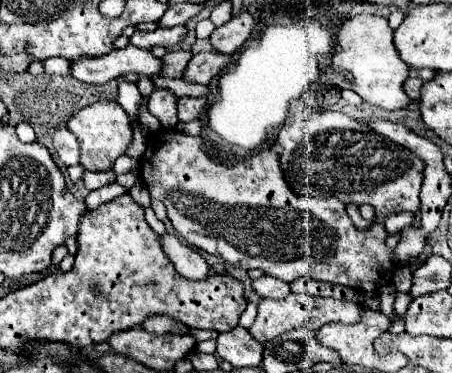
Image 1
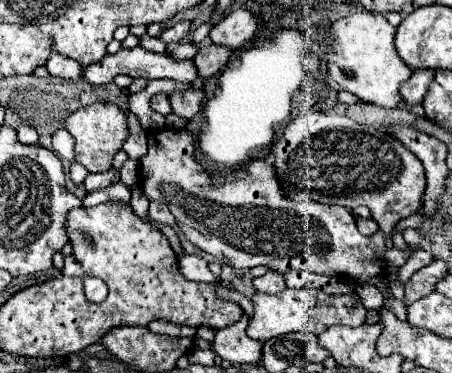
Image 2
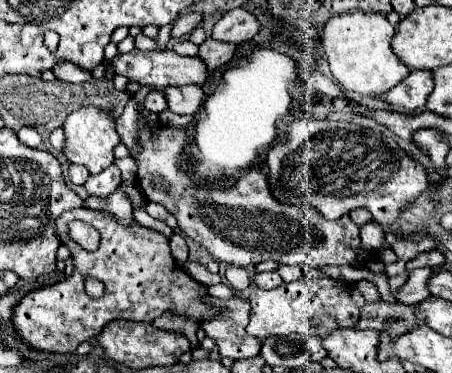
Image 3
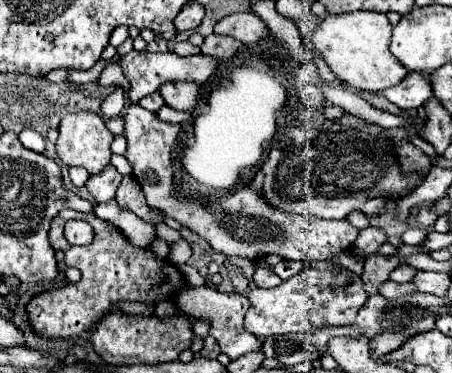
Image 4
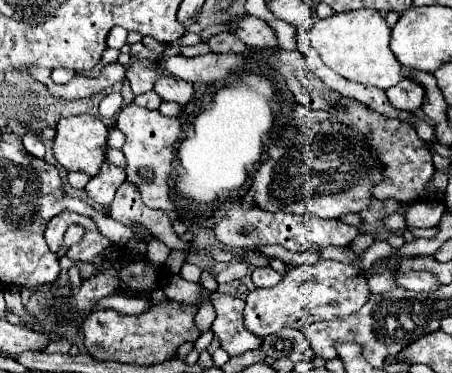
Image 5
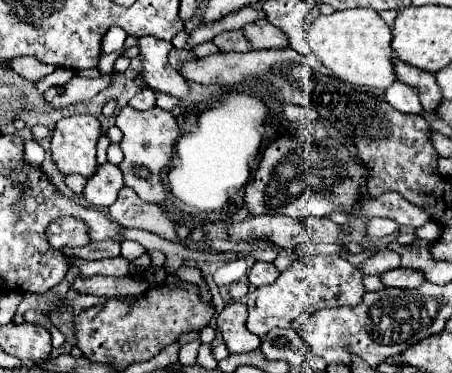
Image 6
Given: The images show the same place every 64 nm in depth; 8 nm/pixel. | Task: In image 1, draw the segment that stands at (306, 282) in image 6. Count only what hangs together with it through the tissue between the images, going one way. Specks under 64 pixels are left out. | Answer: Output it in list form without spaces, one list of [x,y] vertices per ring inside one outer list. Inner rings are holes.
[[[294,294],[286,296],[282,300],[268,300],[260,298],[258,302],[258,316],[254,324],[248,328],[248,332],[258,342],[268,342],[292,328],[308,328],[308,330],[320,330],[324,324],[330,322],[344,322],[344,324],[356,324],[360,322],[362,306],[352,300],[336,300],[336,298],[322,298],[322,296],[310,296],[310,294]]]

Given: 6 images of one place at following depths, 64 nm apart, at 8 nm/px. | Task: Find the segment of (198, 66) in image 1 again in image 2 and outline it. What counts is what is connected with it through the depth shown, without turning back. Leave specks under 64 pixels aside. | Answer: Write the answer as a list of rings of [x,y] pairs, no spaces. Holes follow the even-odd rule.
[[[206,42],[204,46],[200,46],[194,62],[196,62],[196,66],[200,66],[200,76],[210,78],[226,66],[230,56],[232,56],[232,48],[220,46],[214,42]]]

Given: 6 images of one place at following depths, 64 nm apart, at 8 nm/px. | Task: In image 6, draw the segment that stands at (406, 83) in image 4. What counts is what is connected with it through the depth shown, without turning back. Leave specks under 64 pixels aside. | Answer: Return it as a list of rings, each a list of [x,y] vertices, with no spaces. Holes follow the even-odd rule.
[[[394,82],[390,88],[386,88],[384,98],[388,100],[388,104],[392,104],[396,110],[400,112],[408,112],[408,114],[422,114],[422,104],[418,100],[418,90],[410,88],[402,82]]]

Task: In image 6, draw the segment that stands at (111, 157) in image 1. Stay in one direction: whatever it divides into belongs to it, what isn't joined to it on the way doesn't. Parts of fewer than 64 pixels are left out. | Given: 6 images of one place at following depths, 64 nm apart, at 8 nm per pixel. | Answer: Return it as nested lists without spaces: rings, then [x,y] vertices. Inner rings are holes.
[[[94,116],[62,118],[52,132],[52,160],[56,168],[68,174],[90,178],[96,172],[96,142],[102,134],[100,122]]]

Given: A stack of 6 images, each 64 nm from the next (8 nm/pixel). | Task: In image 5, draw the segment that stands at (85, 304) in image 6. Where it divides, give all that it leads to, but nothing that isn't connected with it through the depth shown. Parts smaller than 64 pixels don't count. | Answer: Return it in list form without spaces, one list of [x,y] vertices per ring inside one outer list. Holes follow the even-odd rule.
[[[114,294],[98,300],[95,306],[95,308],[99,310],[112,308],[128,315],[141,314],[149,307],[149,299],[139,294],[134,296]]]

